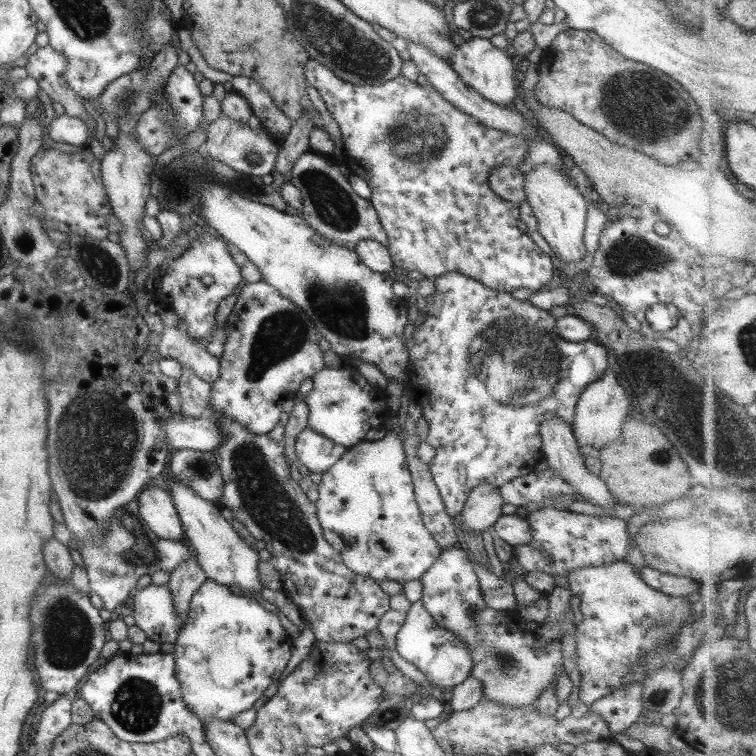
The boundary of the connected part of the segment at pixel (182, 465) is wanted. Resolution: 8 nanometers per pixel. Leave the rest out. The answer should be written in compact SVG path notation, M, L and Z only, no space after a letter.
M177 450L167 460L175 483L181 483L203 500L217 506L223 481L215 457L209 452Z

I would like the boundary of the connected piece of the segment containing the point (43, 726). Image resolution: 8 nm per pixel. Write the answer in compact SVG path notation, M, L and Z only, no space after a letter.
M60 695L54 702L42 706L39 718L35 721L37 751L49 750L52 740L71 724L69 708L70 701L63 695Z

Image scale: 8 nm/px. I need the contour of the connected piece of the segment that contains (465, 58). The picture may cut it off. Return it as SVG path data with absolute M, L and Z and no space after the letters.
M471 37L460 45L454 45L452 53L447 58L451 69L459 76L465 86L475 90L484 99L490 100L500 107L512 104L517 95L517 81L511 65L509 52L495 48L488 39Z

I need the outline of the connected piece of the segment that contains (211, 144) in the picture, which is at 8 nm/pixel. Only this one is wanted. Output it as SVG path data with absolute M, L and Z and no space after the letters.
M220 114L215 121L209 122L204 133L205 141L198 146L198 150L207 152L211 158L222 162L225 166L240 173L260 177L273 171L279 142L273 140L262 127L259 128L259 131L253 132L247 124L240 124L240 122L235 122Z

